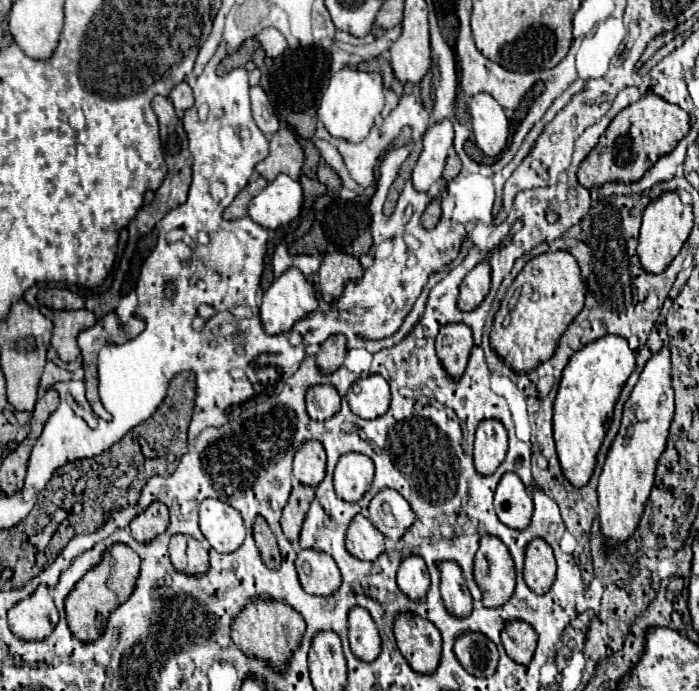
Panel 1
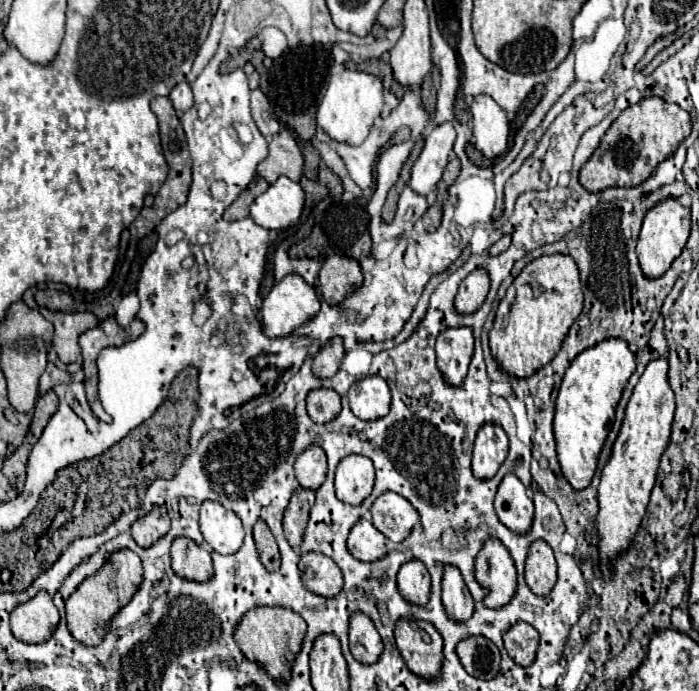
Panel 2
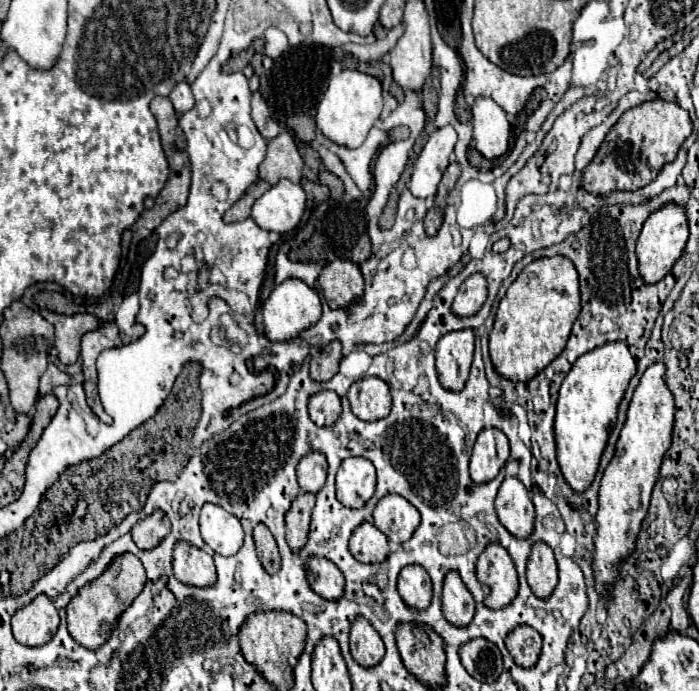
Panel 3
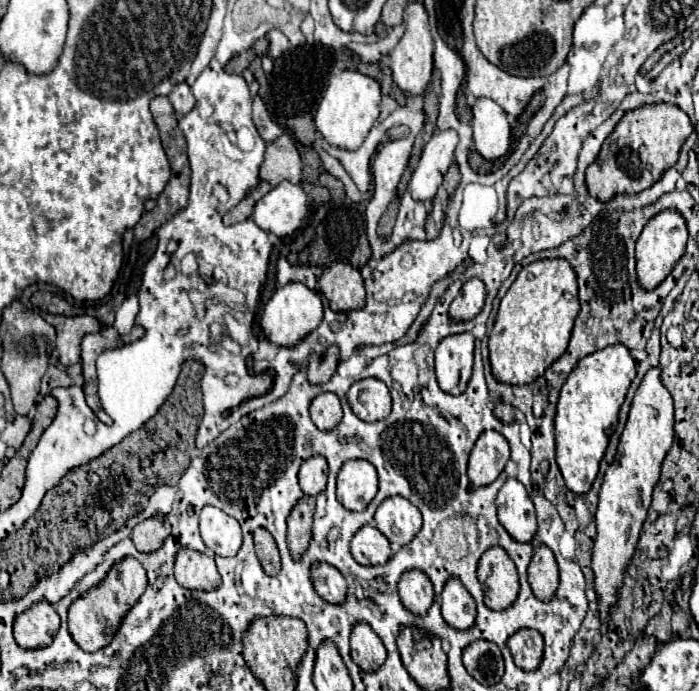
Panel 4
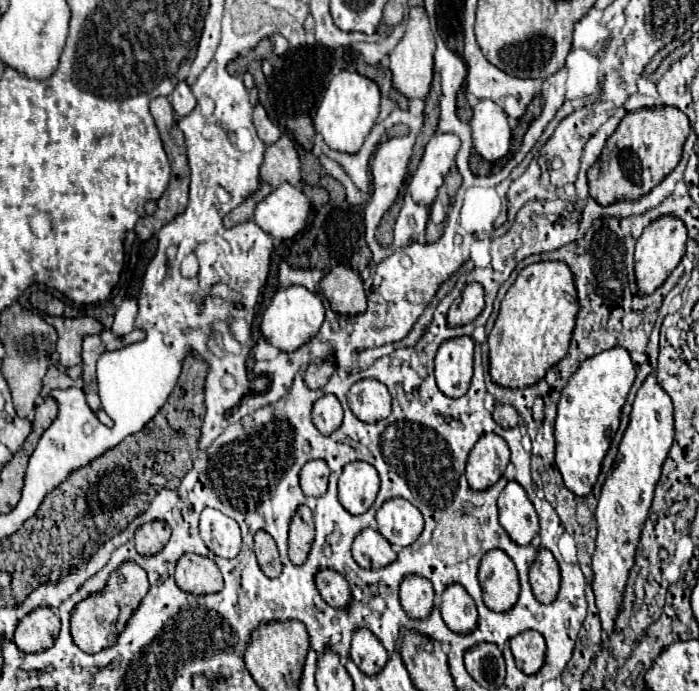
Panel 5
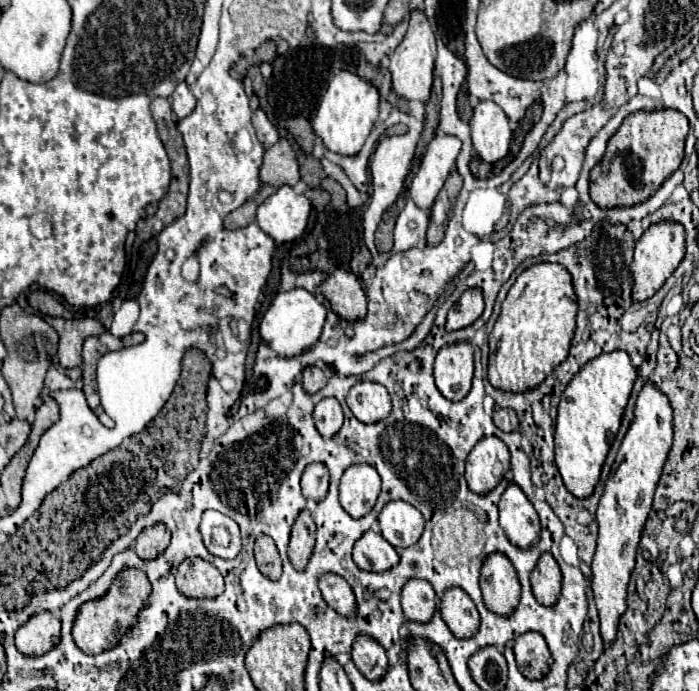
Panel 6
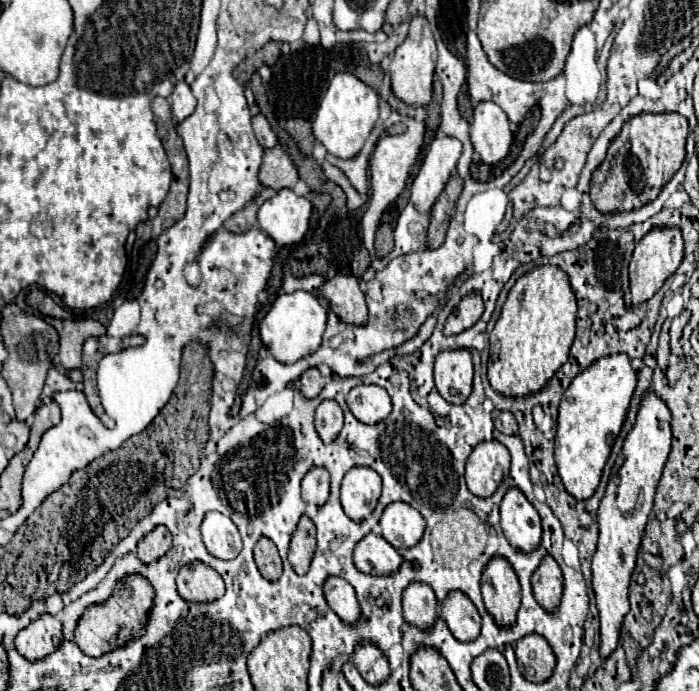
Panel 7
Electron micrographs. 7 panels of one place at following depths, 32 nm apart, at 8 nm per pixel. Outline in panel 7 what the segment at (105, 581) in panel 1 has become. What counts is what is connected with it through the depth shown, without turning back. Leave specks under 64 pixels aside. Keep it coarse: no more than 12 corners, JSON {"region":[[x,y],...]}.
{"region":[[128,576],[76,628],[86,656],[98,658],[136,640],[154,592]]}

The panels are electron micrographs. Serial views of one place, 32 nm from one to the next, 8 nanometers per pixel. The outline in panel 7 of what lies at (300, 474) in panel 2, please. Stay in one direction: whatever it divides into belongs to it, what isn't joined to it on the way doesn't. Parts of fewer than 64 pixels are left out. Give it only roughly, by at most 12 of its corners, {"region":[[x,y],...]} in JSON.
{"region":[[312,468],[302,480],[302,500],[312,506],[328,502],[330,476]]}

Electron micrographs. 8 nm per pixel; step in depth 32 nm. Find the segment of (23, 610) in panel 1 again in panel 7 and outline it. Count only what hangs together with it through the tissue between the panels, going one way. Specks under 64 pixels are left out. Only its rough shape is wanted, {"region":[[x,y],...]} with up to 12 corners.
{"region":[[44,614],[18,634],[26,660],[44,660],[64,640],[62,622]]}

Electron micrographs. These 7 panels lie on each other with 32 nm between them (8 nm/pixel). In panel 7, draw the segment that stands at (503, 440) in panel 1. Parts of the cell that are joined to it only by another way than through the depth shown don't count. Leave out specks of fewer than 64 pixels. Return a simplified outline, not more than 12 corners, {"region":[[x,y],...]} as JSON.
{"region":[[500,442],[478,444],[466,462],[466,484],[488,498],[510,470]]}

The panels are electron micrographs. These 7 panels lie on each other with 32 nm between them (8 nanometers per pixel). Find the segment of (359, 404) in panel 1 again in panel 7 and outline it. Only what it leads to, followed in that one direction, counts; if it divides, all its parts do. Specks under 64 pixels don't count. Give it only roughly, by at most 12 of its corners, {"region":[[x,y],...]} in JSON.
{"region":[[356,386],[346,404],[362,424],[392,412],[380,386]]}

